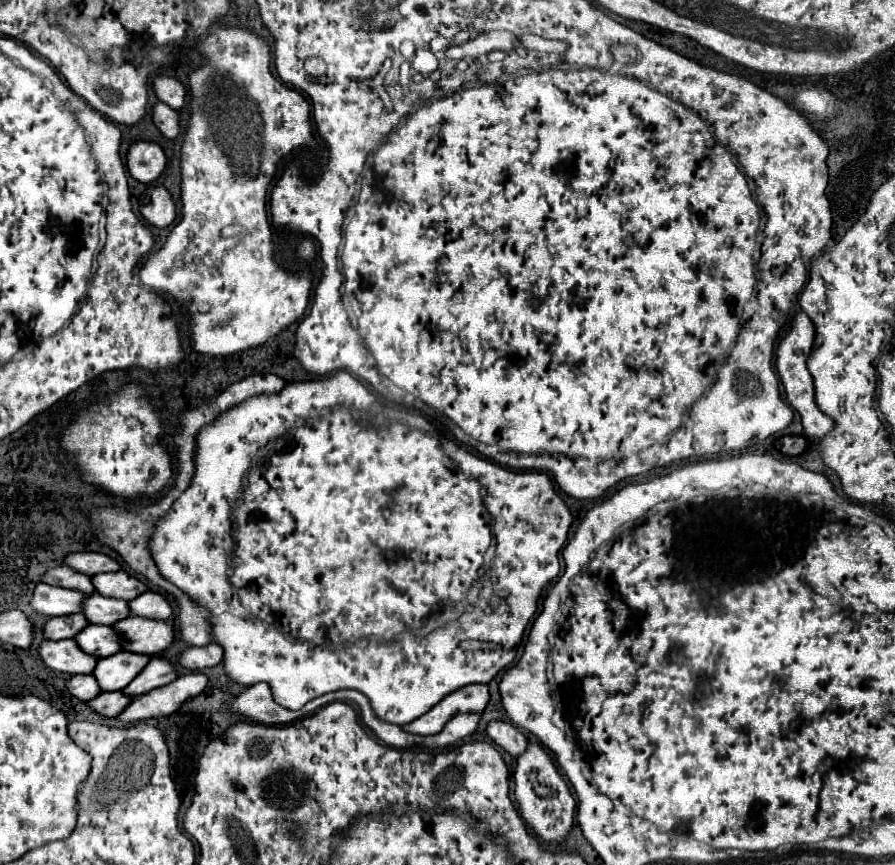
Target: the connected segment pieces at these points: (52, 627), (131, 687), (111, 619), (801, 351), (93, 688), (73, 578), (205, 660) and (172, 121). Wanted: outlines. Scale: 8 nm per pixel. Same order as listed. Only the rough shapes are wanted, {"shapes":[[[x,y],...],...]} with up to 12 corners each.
{"shapes":[[[82,614],[48,618],[46,640],[74,638],[88,622]],[[152,658],[122,690],[128,698],[170,684],[174,666]],[[92,594],[82,602],[90,624],[128,618],[128,602]],[[796,312],[776,348],[776,372],[804,434],[834,426],[814,402],[806,360],[814,324]],[[92,674],[72,676],[66,688],[82,702],[100,694]],[[56,566],[42,576],[50,586],[94,592],[90,576]],[[218,644],[186,648],[178,664],[186,670],[202,670],[220,664]],[[164,102],[152,106],[152,120],[166,138],[178,136],[178,112]]]}

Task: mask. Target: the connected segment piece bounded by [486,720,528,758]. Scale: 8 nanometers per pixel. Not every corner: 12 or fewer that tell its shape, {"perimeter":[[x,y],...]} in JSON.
{"perimeter":[[490,722],[486,732],[514,758],[528,746],[512,724]]}

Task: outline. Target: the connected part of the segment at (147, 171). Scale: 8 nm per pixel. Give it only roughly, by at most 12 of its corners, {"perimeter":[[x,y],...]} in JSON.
{"perimeter":[[138,140],[126,166],[134,180],[150,184],[166,166],[156,142]]}

